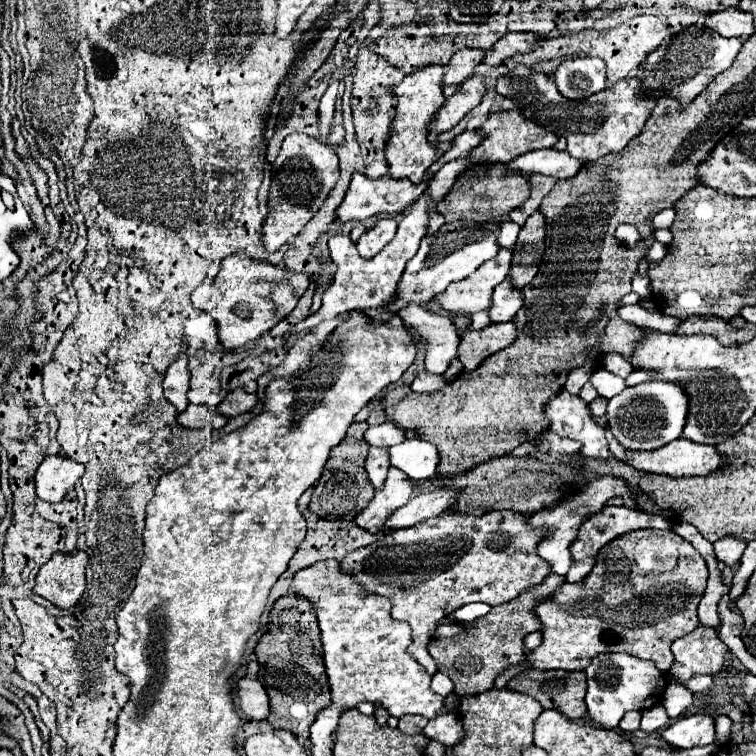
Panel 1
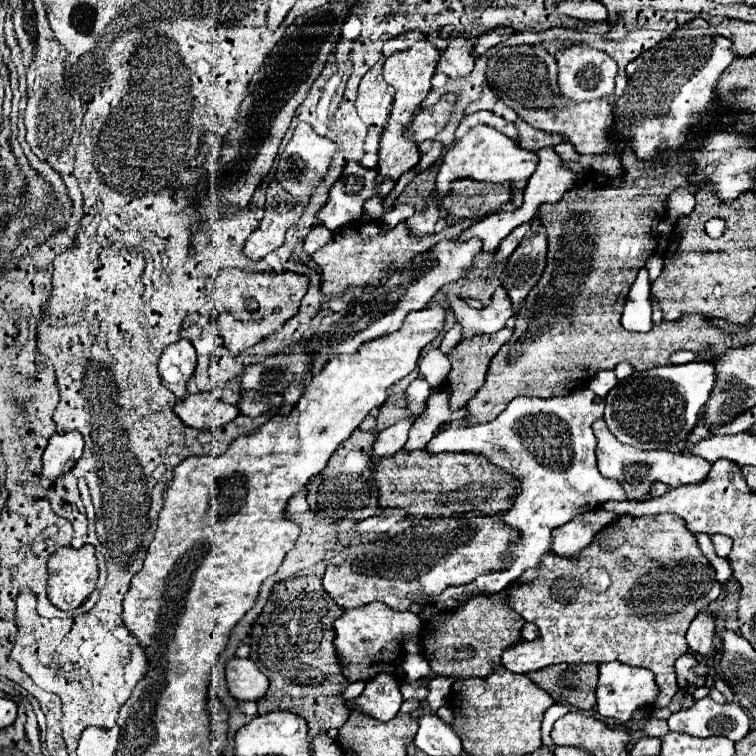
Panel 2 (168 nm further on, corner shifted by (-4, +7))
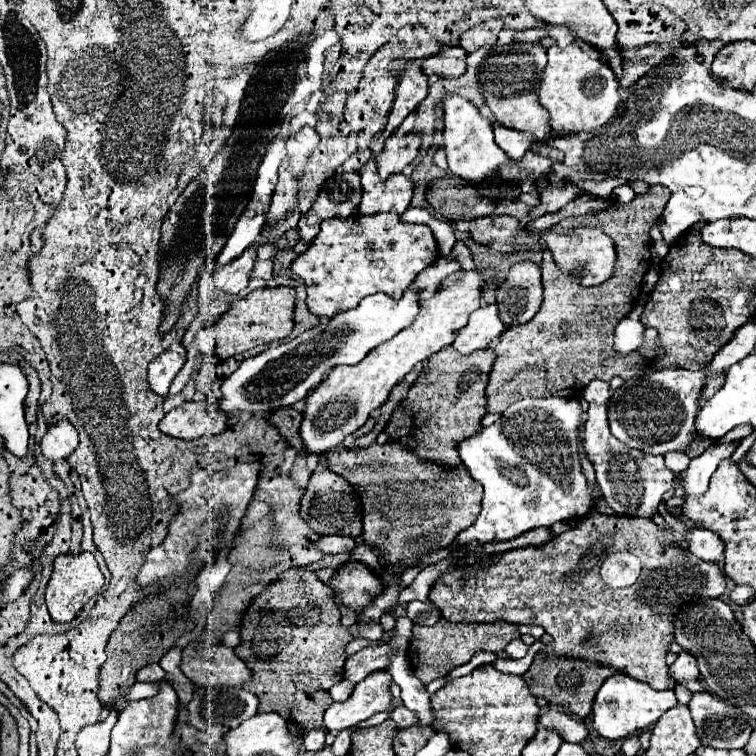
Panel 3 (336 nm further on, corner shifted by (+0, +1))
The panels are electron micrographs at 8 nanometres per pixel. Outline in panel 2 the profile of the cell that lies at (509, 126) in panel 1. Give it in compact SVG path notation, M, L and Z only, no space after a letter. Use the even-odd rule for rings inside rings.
M522 119L516 121L516 129L520 133L520 147L524 147L528 151L540 151L544 147L554 147L554 145L564 141L560 135L538 131L538 129L534 129L532 125L528 125Z

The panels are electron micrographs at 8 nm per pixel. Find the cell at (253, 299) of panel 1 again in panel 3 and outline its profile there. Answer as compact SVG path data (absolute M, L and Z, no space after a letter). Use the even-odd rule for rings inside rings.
M280 285L254 289L244 299L234 301L230 309L210 327L210 331L216 337L216 355L220 359L228 359L262 343L272 343L288 337L294 327L294 299L296 289Z

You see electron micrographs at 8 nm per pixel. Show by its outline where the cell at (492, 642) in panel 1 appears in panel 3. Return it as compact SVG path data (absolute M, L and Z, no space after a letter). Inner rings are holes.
M438 619L432 627L414 625L412 629L412 643L408 647L408 657L412 663L414 675L428 685L430 681L446 675L450 669L458 665L466 665L476 653L488 651L488 653L500 653L504 647L520 637L518 625L506 623L506 621L494 621L494 623L450 623L446 619Z

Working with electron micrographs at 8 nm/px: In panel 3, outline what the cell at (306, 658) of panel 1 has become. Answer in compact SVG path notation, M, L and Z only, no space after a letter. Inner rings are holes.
M300 571L296 577L288 577L288 579L278 579L278 581L274 581L266 591L262 591L258 597L254 597L254 601L252 601L250 607L246 609L246 613L244 613L244 617L242 617L242 623L240 623L240 637L242 637L242 641L240 641L240 645L238 645L234 651L236 651L236 655L238 655L238 657L250 667L250 671L252 671L252 679L250 679L250 683L248 683L246 689L258 697L258 701L260 701L258 713L276 711L278 715L282 715L282 717L288 719L290 723L298 725L304 733L308 733L308 731L312 731L312 729L328 731L328 729L324 729L324 721L322 721L324 711L334 703L332 697L328 695L328 689L330 689L332 685L336 685L336 683L342 681L342 677L344 677L344 663L346 663L346 659L348 659L348 655L346 655L346 651L344 651L346 645L348 645L348 629L346 629L346 627L342 625L342 621L340 621L340 609L338 609L338 605L330 599L330 587L324 585L324 583L316 577L314 571Z

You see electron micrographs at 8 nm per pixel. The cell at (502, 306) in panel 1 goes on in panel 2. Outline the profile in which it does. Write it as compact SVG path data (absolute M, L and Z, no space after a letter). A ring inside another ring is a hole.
M502 287L496 289L492 303L480 311L468 307L463 300L451 292L447 293L446 297L456 315L456 323L460 323L462 327L464 339L470 339L474 335L492 335L500 331L506 325L506 321L514 315L512 303Z

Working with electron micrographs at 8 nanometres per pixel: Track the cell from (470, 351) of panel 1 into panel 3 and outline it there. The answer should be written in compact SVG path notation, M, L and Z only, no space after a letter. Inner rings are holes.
M448 345L434 353L428 359L428 369L420 373L408 397L394 409L386 427L390 439L412 447L414 453L422 459L458 465L460 457L456 443L482 429L480 417L486 415L484 387L488 383L488 373L494 361L496 351L492 349L478 349L470 355L462 355L452 345Z

